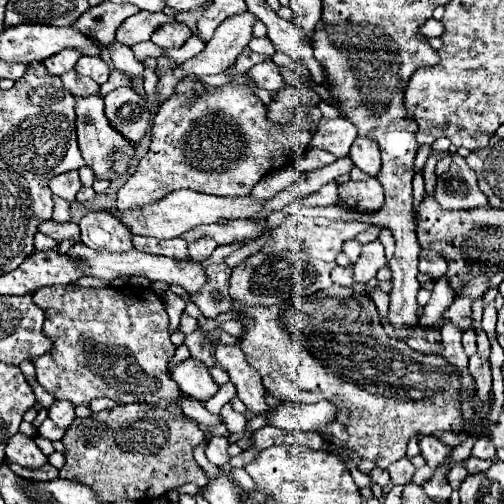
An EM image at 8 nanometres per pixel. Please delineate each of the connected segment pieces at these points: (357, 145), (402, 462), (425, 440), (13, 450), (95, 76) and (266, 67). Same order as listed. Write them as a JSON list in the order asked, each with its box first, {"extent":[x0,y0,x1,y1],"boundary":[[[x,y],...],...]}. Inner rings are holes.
[{"extent":[348,136,380,176],"boundary":[[[358,136],[354,140],[354,144],[350,146],[348,156],[352,158],[354,166],[358,166],[362,172],[366,172],[370,176],[378,176],[378,172],[380,172],[380,148],[372,138]]]},{"extent":[388,458,414,484],"boundary":[[[400,458],[394,464],[388,466],[392,484],[408,484],[412,482],[412,474],[414,474],[414,466],[408,458]]]},{"extent":[418,436,450,470],"boundary":[[[422,436],[422,440],[418,442],[420,446],[420,454],[426,460],[426,464],[434,470],[442,464],[442,460],[446,458],[446,454],[450,452],[450,446],[442,444],[440,440],[436,440],[434,436]]]},{"extent":[6,432,48,468],"boundary":[[[22,432],[14,434],[8,440],[6,456],[10,462],[16,462],[16,464],[26,466],[26,468],[40,468],[42,464],[48,462],[48,458],[42,454],[42,450],[36,446],[36,442]]]},{"extent":[76,56,110,84],"boundary":[[[82,56],[76,64],[76,72],[84,74],[84,76],[90,76],[98,84],[104,84],[108,80],[110,68],[100,56]]]},{"extent":[250,60,284,92],"boundary":[[[272,60],[252,66],[250,74],[252,74],[252,80],[258,84],[258,88],[266,88],[270,92],[280,92],[284,88],[284,76]]]}]

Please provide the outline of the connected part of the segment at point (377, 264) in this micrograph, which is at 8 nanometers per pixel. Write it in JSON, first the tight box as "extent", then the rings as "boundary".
{"extent":[354,240,388,284],"boundary":[[[374,240],[370,244],[364,244],[364,250],[360,254],[360,260],[354,264],[354,282],[366,284],[386,264],[388,264],[388,260],[384,256],[384,246],[380,244],[380,240]]]}

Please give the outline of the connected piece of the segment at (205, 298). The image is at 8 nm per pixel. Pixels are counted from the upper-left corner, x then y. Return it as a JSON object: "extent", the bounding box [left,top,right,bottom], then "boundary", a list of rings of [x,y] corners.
{"extent":[188,264,232,318],"boundary":[[[214,264],[206,268],[206,278],[208,282],[196,292],[188,294],[190,300],[200,308],[204,318],[216,318],[218,314],[230,312],[232,300],[228,296],[228,276],[230,268],[226,264]]]}

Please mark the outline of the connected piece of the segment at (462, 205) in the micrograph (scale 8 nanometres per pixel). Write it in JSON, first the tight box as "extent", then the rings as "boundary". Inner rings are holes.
{"extent":[436,154,488,210],"boundary":[[[454,154],[450,170],[438,176],[436,202],[444,210],[472,210],[488,206],[488,198],[478,188],[476,174],[462,156]]]}

